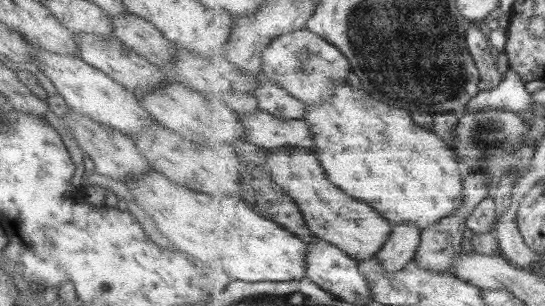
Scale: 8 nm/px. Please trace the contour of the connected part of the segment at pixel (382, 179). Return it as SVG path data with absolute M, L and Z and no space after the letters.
M347 82L336 88L331 100L322 104L309 104L306 121L316 134L315 151L328 176L346 194L369 203L381 212L393 226L411 223L423 231L439 225L441 221L455 215L465 202L466 170L457 158L452 144L434 130L429 131L417 125L410 110L391 106L373 98L364 88L355 90Z

